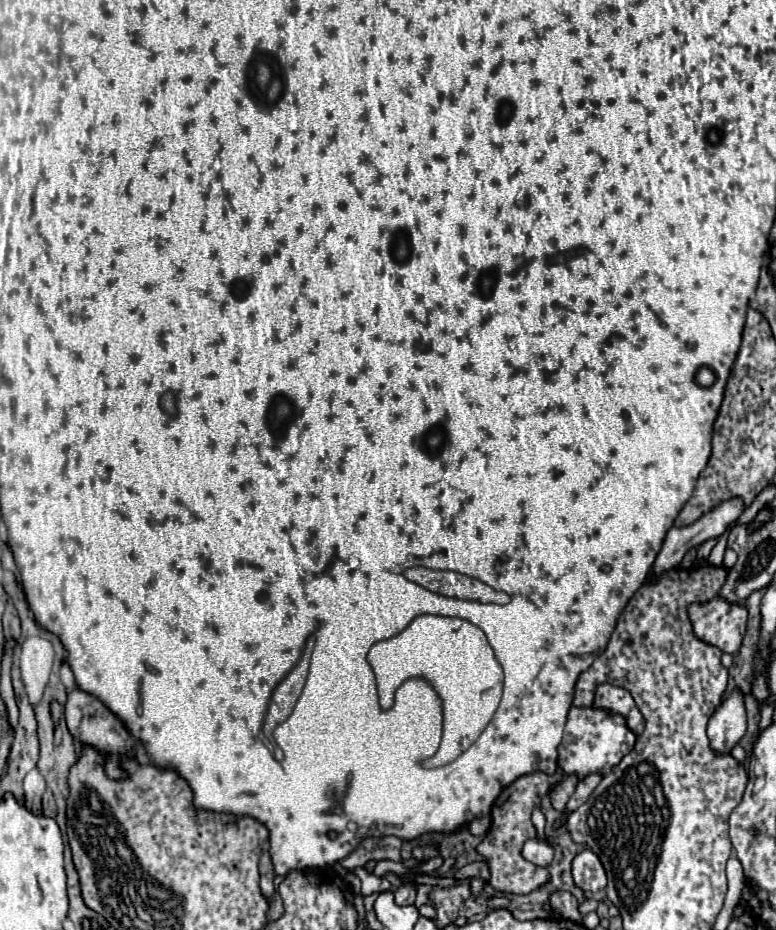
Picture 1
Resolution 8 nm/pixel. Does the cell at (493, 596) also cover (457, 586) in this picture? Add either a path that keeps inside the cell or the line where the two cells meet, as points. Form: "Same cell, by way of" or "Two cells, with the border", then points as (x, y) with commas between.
Same cell, by way of (474, 594)

